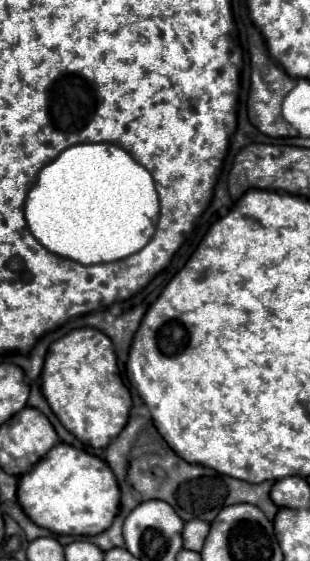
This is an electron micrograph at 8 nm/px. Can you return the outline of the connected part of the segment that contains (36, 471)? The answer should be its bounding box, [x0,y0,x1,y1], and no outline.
[18,442,120,536]

